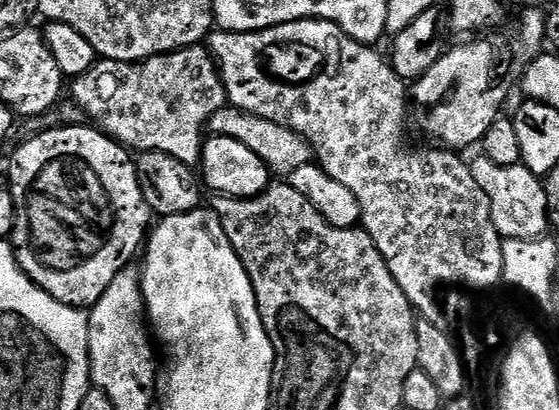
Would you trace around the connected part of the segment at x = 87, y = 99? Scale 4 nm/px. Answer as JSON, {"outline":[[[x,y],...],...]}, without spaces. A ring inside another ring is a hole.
{"outline":[[[202,44],[174,50],[170,54],[158,54],[155,58],[146,58],[142,62],[95,61],[88,73],[69,83],[68,94],[74,97],[73,105],[115,142],[134,152],[155,150],[167,154],[191,168],[201,163],[204,135],[212,116],[216,116],[216,112],[220,112],[228,104],[222,76],[218,73],[218,63]]]}

